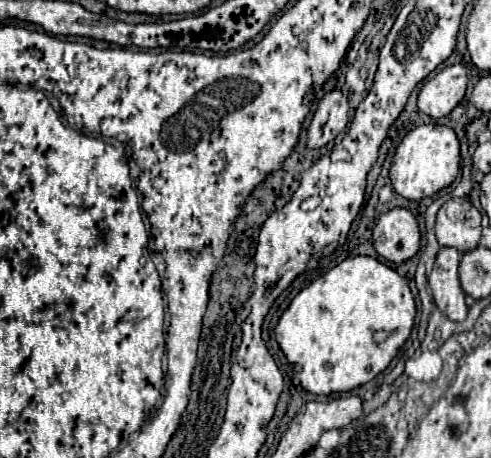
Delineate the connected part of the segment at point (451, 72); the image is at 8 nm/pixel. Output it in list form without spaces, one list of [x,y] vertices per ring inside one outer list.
[[[462,64],[446,66],[422,86],[418,94],[418,110],[432,118],[442,118],[450,114],[464,98],[466,84],[468,78]]]

